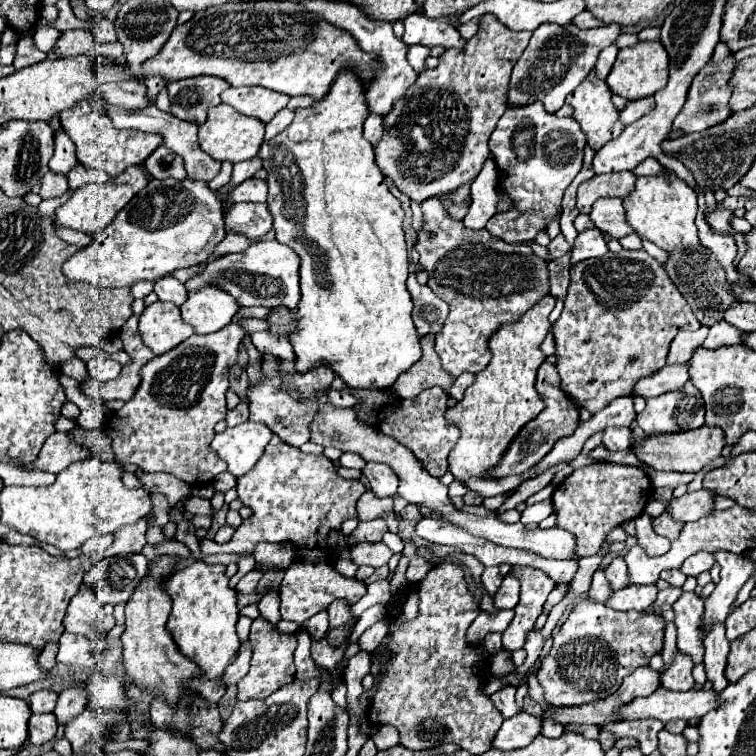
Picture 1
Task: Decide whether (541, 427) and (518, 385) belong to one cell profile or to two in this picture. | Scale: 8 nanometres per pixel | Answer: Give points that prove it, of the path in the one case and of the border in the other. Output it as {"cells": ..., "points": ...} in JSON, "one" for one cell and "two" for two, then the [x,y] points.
{"cells":"two","points":[[515,437],[530,420],[536,419],[538,414],[545,408],[544,401],[535,389],[536,374],[539,367]]}

